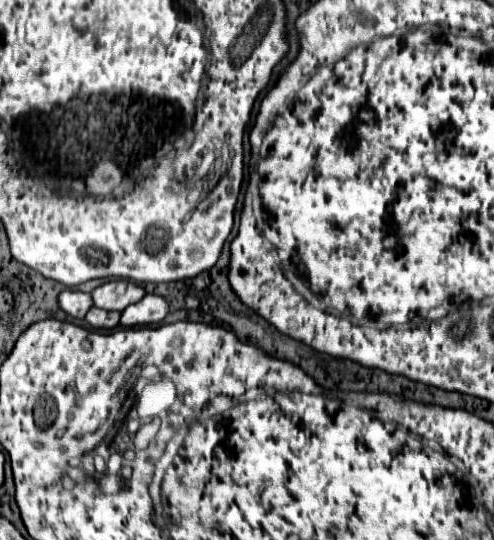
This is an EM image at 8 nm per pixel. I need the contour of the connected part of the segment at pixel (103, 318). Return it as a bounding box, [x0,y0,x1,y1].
[86,308,120,328]

